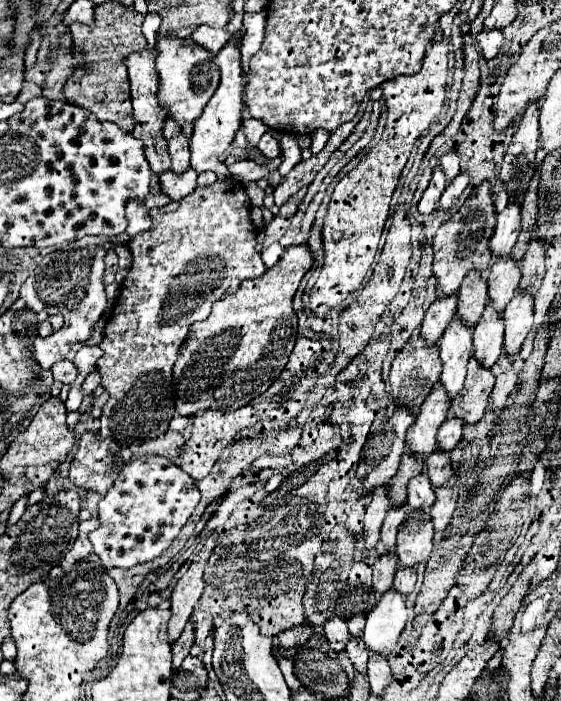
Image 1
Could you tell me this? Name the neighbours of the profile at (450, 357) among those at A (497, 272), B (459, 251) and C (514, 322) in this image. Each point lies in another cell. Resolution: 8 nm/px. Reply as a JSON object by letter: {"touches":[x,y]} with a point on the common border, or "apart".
{"A":"apart","B":"apart","C":"apart"}

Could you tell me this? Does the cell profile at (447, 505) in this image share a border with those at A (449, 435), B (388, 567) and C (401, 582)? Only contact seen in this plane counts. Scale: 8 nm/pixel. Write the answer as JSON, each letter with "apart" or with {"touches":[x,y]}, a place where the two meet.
{"A":"apart","B":"apart","C":"apart"}

